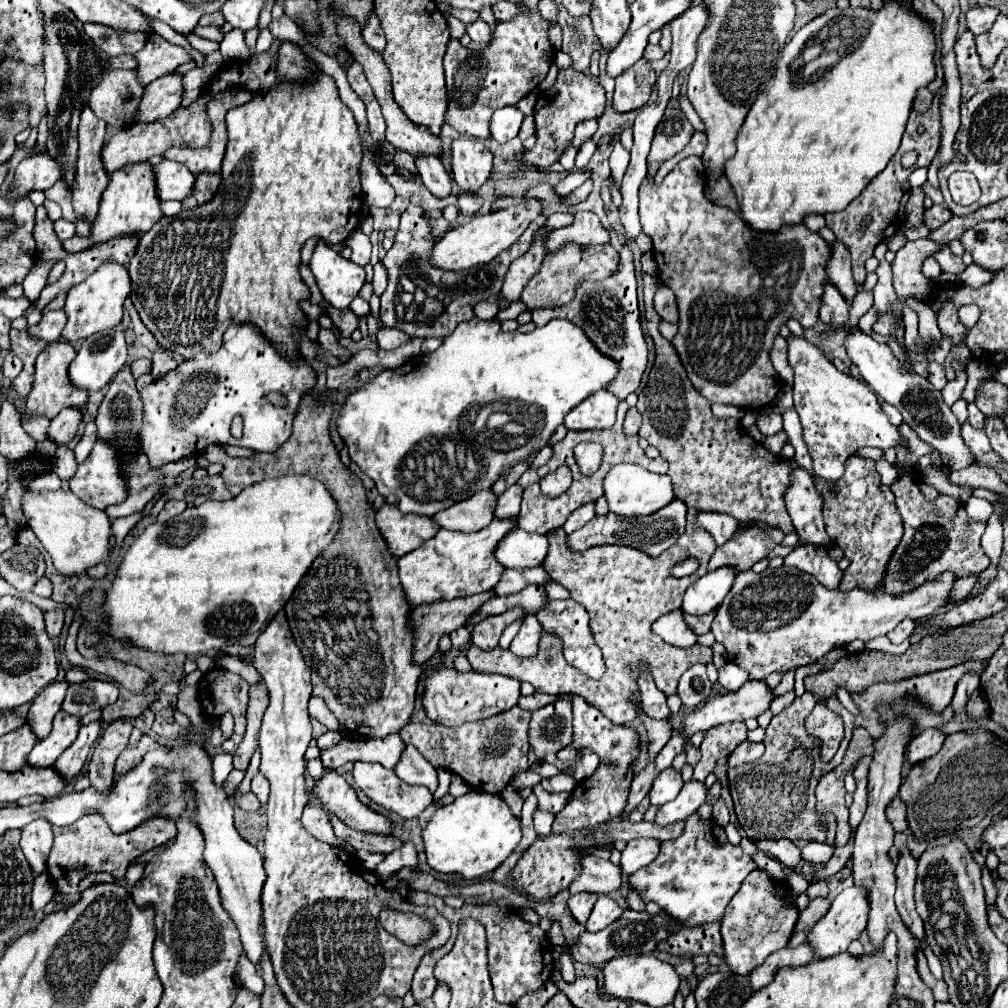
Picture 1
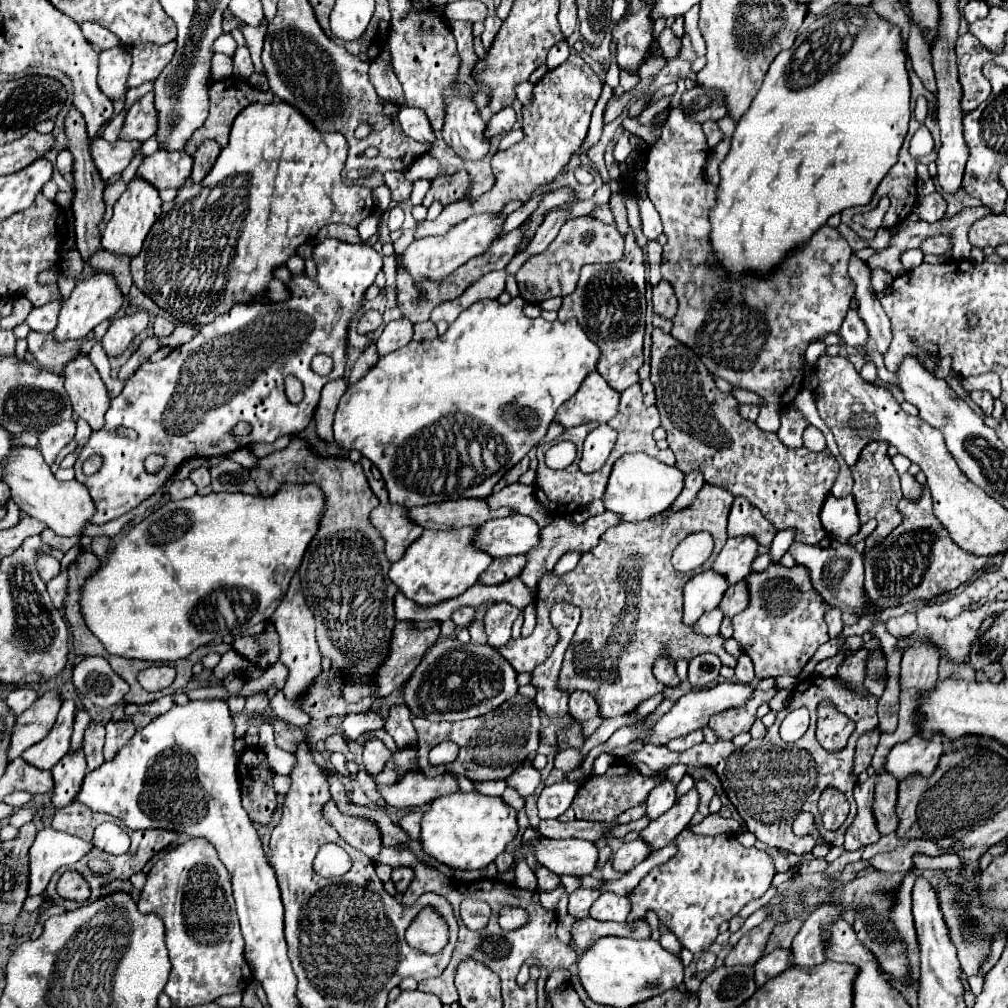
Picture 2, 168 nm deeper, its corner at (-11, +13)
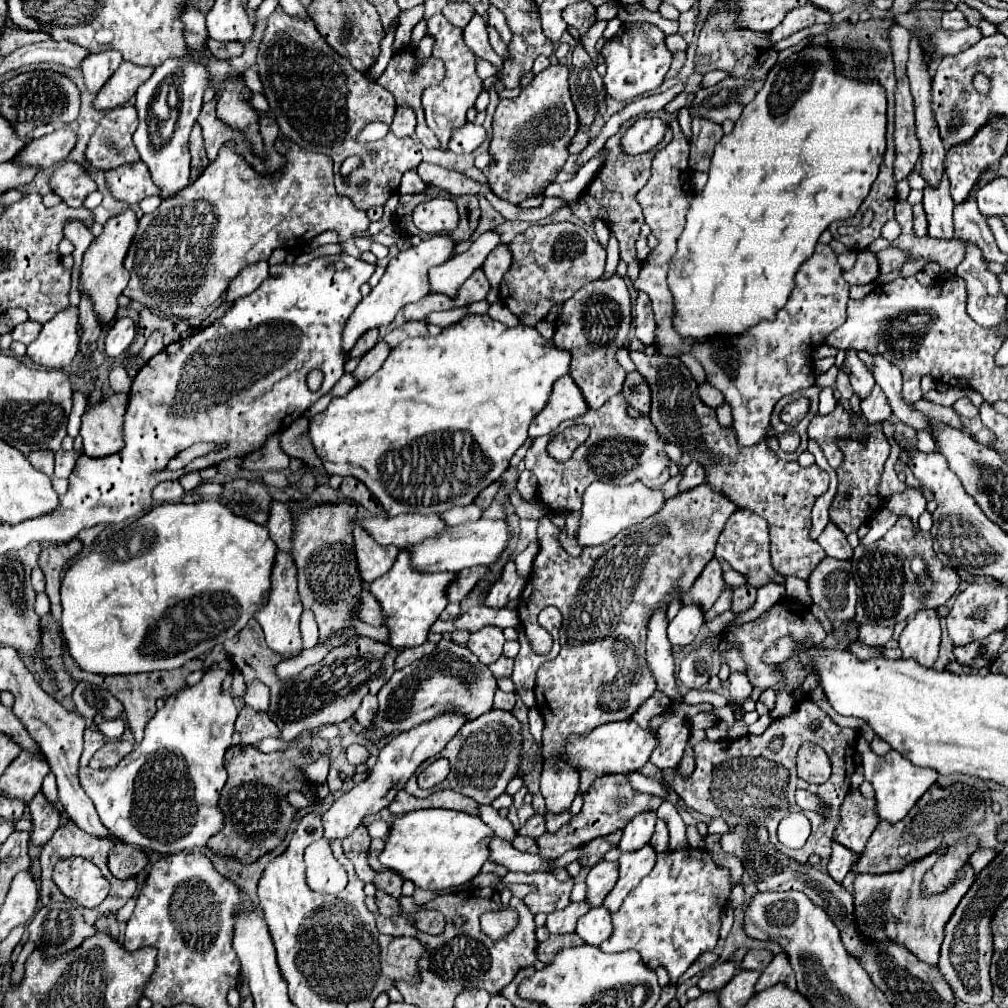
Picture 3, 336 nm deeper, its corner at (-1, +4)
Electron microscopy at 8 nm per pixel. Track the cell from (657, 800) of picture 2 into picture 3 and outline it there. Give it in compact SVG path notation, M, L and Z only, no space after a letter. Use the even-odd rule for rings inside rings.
M652 810L634 816L626 824L618 848L622 852L632 852L634 848L642 848L642 844L646 844L652 838L654 824L656 824L656 812L652 812Z

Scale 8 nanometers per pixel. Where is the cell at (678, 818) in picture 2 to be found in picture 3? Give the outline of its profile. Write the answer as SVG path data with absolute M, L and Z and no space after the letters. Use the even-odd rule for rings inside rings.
M648 842L634 852L624 852L620 856L618 864L620 864L620 878L618 878L614 890L604 898L604 906L610 912L616 912L620 908L622 900L628 896L628 892L632 888L636 888L640 884L640 880L652 872L652 868L656 864L656 850Z

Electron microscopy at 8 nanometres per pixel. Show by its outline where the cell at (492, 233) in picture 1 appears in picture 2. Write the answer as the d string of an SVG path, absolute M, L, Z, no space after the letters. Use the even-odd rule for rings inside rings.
M486 213L486 215L474 215L458 225L454 225L448 233L444 235L436 235L436 237L424 237L418 241L412 241L408 245L408 249L402 253L402 267L406 267L406 271L410 273L414 283L422 283L422 281L440 281L446 279L454 269L458 269L460 265L464 265L468 259L484 253L492 241L496 239L496 235L500 233L502 225L504 225L504 215L500 213Z

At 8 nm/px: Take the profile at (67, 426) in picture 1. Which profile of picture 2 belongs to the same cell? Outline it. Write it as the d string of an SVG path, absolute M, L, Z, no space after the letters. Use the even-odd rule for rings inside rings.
M62 421L58 425L48 427L48 431L42 431L38 437L38 447L44 455L44 461L48 465L54 463L56 455L74 439L76 423L74 421Z

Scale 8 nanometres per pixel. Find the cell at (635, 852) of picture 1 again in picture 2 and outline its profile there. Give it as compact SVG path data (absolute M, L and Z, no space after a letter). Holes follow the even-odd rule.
M636 839L632 843L624 843L616 853L612 853L612 867L620 873L630 871L638 863L642 863L648 857L648 845L642 839Z

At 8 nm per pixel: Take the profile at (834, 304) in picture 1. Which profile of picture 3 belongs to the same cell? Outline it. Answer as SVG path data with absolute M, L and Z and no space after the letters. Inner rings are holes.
M846 350L846 360L840 368L844 374L848 374L850 378L850 384L854 388L854 392L860 396L860 398L866 398L868 392L872 390L872 386L876 384L874 382L874 376L872 372L868 370L868 366L858 358L858 352L856 350Z

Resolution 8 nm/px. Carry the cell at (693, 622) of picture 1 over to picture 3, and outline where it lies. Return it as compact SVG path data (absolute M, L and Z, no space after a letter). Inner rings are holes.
M754 586L732 588L732 606L730 606L730 610L734 614L740 614L740 612L752 608L754 602L756 602L756 588Z

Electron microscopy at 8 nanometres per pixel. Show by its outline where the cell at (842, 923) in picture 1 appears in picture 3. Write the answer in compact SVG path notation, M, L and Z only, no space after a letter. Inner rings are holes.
M784 952L776 954L774 960L768 964L768 968L762 972L762 976L760 976L758 984L756 984L756 992L772 988L778 982L786 982L792 990L796 988L796 978L794 978L794 972L790 968L790 960L788 960L788 956Z

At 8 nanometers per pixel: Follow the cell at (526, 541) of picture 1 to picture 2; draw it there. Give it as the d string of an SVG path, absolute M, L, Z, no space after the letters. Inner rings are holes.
M508 515L502 519L488 519L476 535L474 545L492 557L520 555L540 543L538 525L524 515Z

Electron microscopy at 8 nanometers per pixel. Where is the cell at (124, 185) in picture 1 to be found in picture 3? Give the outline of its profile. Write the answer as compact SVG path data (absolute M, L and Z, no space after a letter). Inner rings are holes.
M124 208L118 216L110 218L104 224L104 232L92 240L88 250L84 252L84 262L80 270L80 290L84 290L92 302L94 310L98 314L98 320L110 322L118 310L118 296L128 284L128 270L124 268L124 258L128 254L128 248L134 240L134 234L138 230L138 216L132 208Z

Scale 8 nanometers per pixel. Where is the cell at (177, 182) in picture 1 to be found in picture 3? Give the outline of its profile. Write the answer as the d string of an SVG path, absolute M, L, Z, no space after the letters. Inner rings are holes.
M142 160L134 164L122 164L112 172L106 172L106 184L114 198L126 204L138 204L146 196L160 196L160 188L152 182L150 172Z

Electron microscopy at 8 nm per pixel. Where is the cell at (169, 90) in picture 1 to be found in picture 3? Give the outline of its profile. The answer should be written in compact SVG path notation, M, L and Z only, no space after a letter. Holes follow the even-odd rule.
M118 106L110 110L98 124L86 158L94 168L112 170L128 162L138 162L140 156L132 144L132 134L138 126L134 106Z

